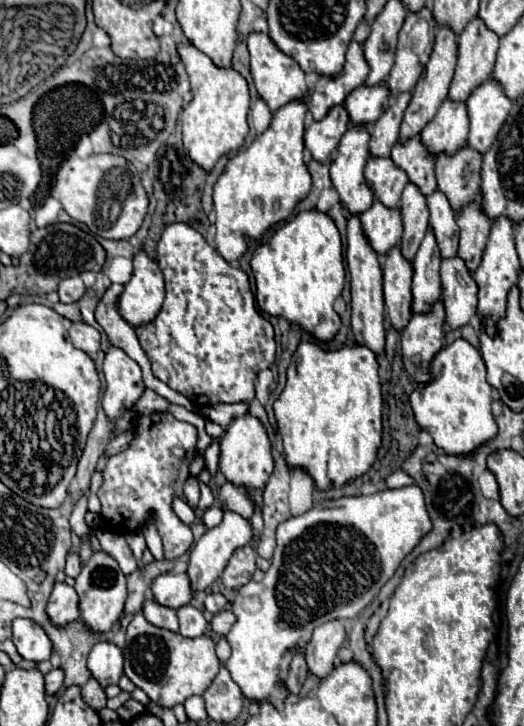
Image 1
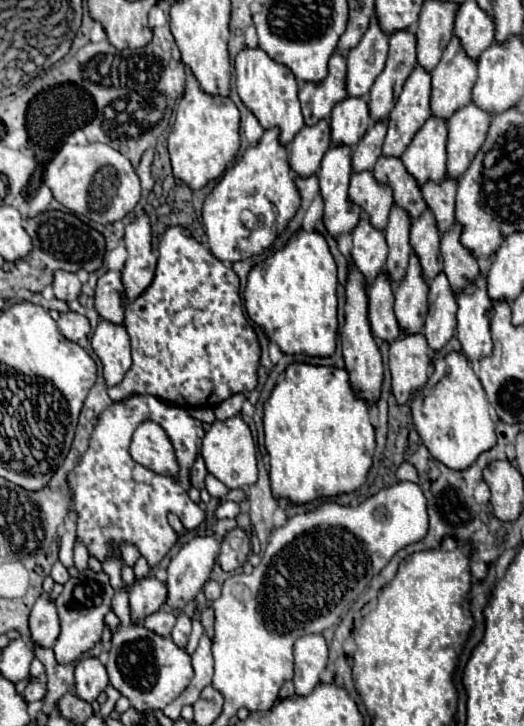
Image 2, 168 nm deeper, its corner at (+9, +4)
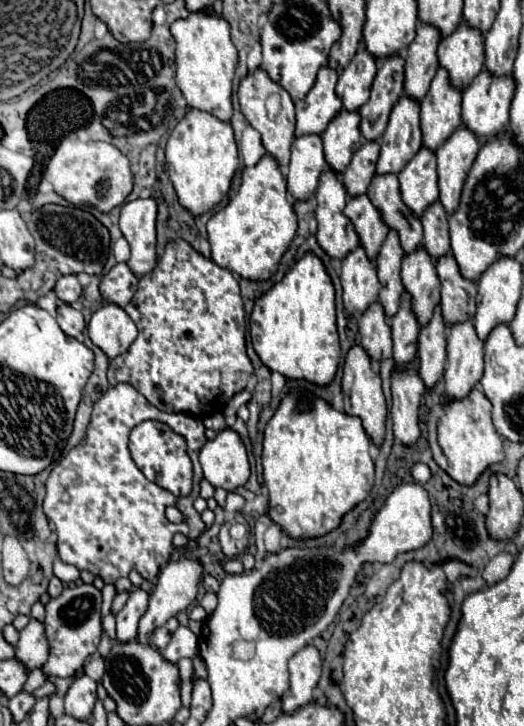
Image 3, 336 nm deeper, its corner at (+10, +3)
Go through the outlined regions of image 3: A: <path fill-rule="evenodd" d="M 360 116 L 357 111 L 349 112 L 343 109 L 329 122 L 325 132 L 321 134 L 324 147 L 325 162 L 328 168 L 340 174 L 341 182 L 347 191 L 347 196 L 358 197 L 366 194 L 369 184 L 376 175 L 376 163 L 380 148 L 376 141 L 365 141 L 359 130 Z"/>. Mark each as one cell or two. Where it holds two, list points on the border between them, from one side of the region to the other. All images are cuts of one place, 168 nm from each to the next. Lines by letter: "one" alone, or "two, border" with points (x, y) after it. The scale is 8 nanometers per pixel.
A: two, border (364, 140), (352, 155), (341, 174)

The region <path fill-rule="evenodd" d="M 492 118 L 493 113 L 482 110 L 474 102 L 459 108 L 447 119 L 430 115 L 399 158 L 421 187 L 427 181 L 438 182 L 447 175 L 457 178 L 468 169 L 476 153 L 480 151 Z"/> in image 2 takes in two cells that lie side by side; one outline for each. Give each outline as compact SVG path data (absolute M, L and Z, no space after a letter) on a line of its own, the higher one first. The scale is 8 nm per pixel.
M469 102L463 108L459 108L456 112L452 113L448 122L448 141L447 141L447 175L457 178L464 173L476 153L485 141L487 132L490 127L490 122L493 118L493 113L482 110L482 108L474 105L474 102Z
M430 115L420 130L414 134L404 153L399 157L402 159L404 166L406 166L406 170L416 178L416 181L418 181L421 187L427 181L438 182L444 176L447 176L447 141L447 119Z

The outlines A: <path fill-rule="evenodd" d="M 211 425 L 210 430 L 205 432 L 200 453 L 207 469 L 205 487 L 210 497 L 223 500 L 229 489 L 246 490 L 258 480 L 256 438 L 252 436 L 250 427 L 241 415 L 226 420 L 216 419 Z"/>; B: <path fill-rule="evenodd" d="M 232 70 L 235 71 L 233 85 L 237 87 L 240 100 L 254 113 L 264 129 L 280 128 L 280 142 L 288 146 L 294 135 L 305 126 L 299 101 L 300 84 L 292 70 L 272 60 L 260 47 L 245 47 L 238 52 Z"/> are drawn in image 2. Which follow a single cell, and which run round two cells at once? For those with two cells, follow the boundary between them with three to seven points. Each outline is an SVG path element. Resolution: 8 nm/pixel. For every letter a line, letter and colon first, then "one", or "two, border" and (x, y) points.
A: two, border (207, 473), (214, 475), (229, 488)
B: one

